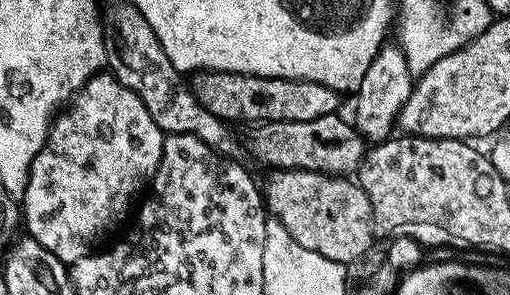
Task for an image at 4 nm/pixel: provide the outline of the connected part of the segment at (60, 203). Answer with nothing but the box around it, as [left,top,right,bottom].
[20,74,164,266]

